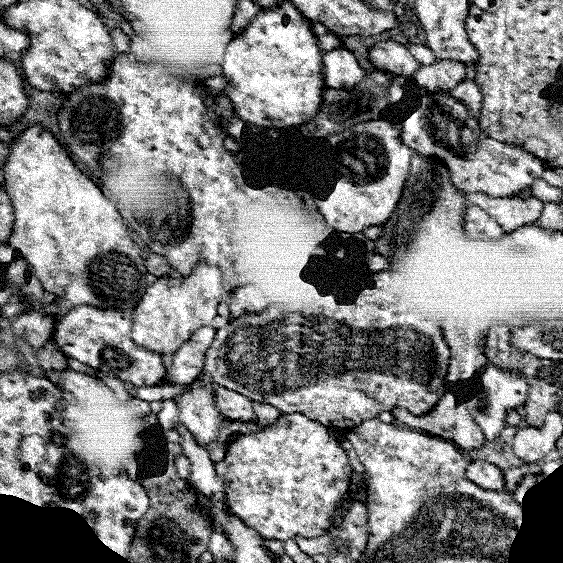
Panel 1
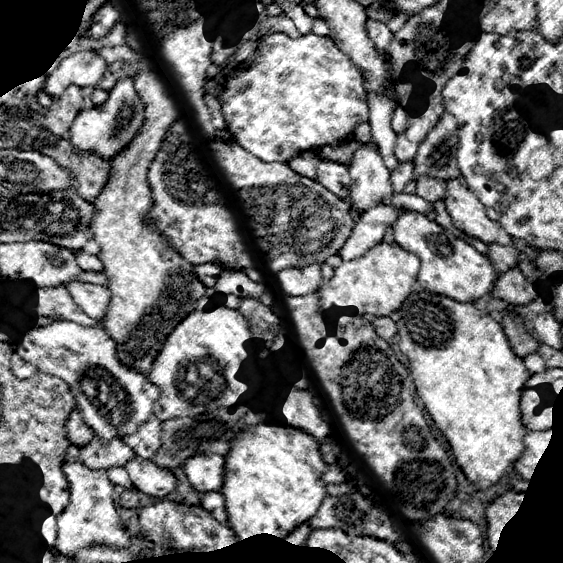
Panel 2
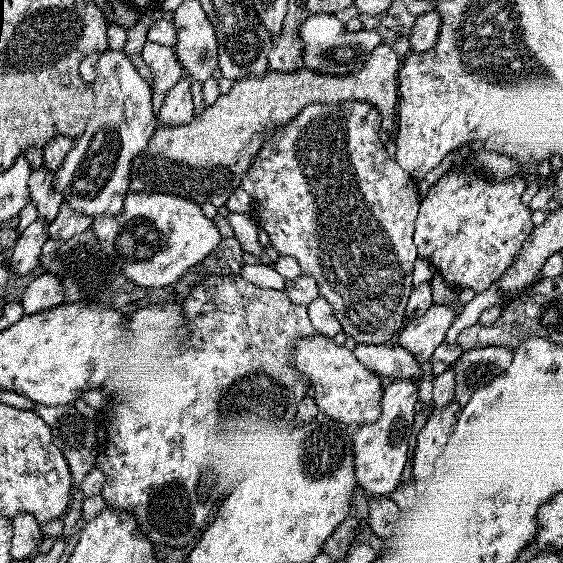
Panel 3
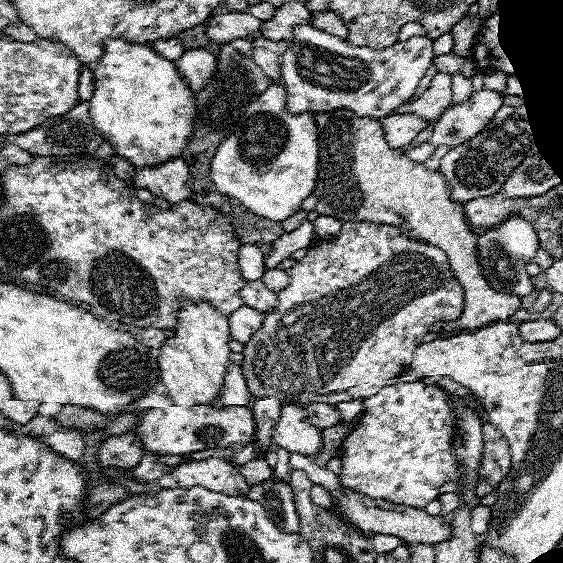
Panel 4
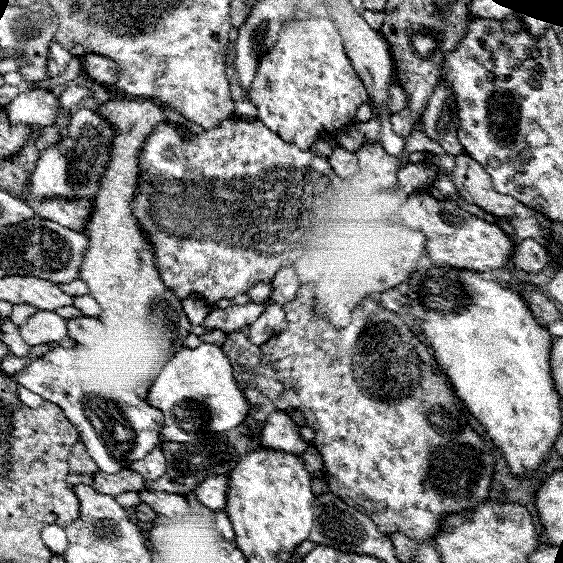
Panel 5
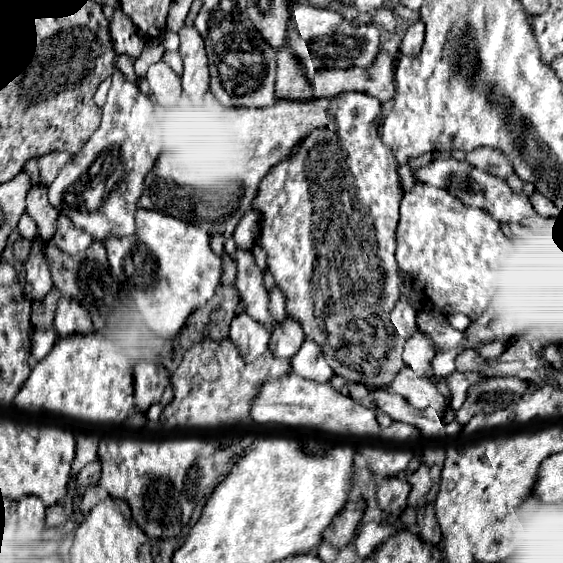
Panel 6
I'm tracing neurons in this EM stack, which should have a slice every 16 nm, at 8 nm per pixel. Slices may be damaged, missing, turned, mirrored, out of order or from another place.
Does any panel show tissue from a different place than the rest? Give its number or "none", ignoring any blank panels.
none

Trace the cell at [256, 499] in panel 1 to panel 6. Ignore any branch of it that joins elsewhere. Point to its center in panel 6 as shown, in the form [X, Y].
[451, 252]

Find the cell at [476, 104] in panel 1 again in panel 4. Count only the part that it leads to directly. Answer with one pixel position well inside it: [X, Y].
[330, 22]

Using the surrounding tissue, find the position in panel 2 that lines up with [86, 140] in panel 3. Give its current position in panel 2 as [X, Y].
[81, 399]

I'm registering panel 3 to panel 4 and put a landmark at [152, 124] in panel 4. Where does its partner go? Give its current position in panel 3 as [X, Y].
[73, 348]

